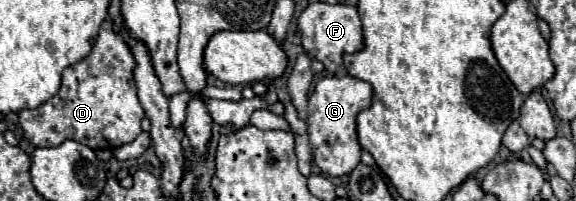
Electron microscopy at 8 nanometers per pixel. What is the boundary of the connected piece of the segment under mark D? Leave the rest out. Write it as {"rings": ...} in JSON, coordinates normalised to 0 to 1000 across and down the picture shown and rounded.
{"rings":[[[182,95],[158,264],[109,353],[102,463],[85,512],[33,562],[43,682],[61,731],[99,731],[116,692],[137,701],[158,741],[200,741],[227,711],[245,662],[245,592],[252,582],[238,493],[231,333],[231,264],[214,184],[196,154],[196,114]]]}

